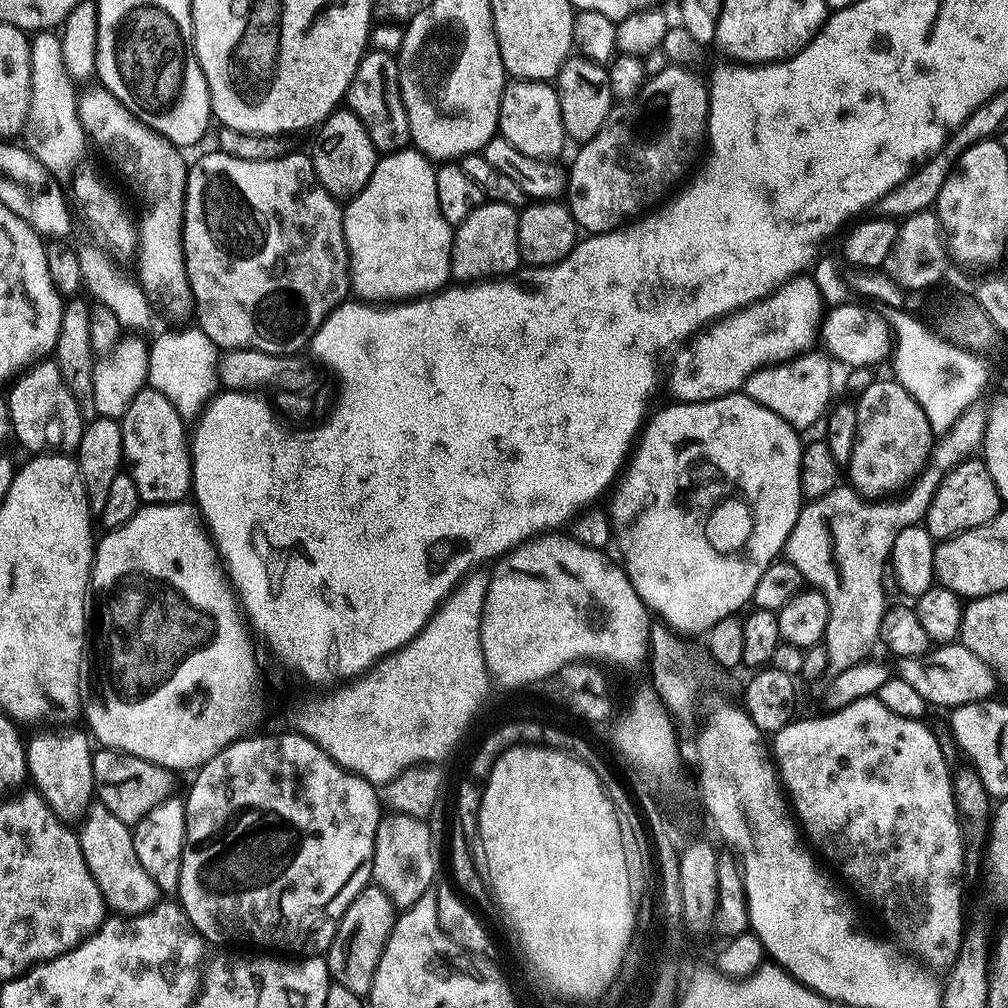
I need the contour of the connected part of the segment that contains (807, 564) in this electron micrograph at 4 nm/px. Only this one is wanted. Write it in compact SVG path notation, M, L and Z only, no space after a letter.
M973 406L964 412L963 423L953 425L933 443L928 463L897 504L866 502L855 488L837 486L830 494L822 494L822 498L809 500L801 507L782 556L800 571L805 585L826 598L830 618L822 643L828 651L829 669L848 668L873 655L872 647L877 647L886 611L882 574L889 567L894 538L898 538L902 530L923 521L942 478L983 445L985 413L978 409Z

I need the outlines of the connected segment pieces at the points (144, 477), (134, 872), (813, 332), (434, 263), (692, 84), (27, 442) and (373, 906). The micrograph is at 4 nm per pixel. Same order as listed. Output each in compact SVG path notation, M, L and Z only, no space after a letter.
M144 387L120 420L126 475L134 478L144 504L179 504L192 490L192 453L186 421L166 394Z
M103 806L91 807L80 827L78 835L82 854L86 858L90 874L94 874L94 882L98 882L98 890L102 890L105 909L125 918L151 911L161 899L162 893L154 878L142 870L142 862L138 862L132 828L114 818L114 814L110 814L110 810Z
M801 274L787 280L772 295L755 300L739 312L729 312L727 316L720 317L695 333L686 346L675 349L676 357L668 372L671 399L693 404L739 393L756 371L807 353L813 347L812 339L821 335L825 312L826 305L813 277Z
M409 146L401 152L390 152L381 155L374 166L374 174L370 174L370 182L356 196L351 197L343 205L344 237L348 247L348 271L350 273L350 288L357 292L359 299L364 302L409 302L417 298L427 298L443 289L449 283L452 275L452 234L453 225L442 218L442 210L438 206L438 186L436 185L436 168L427 156Z
M669 66L663 72L658 73L658 75L645 79L639 94L633 96L632 99L627 101L623 106L613 107L612 113L608 115L606 122L602 126L602 130L598 130L598 134L594 134L594 138L583 141L583 143L577 147L580 149L577 150L576 157L572 160L572 169L569 167L566 172L566 203L568 207L572 209L572 217L576 220L577 225L579 225L585 233L613 232L615 228L629 223L630 218L639 217L645 210L651 209L657 202L663 201L665 197L673 191L672 183L674 183L675 180L681 179L680 181L683 181L685 179L685 177L683 178L684 171L691 166L692 159L695 158L696 151L699 150L700 144L702 148L702 145L705 143L708 130L708 88L705 87L705 85L700 85L690 73L692 72L688 71L685 67Z
M37 362L6 393L10 432L32 454L72 454L80 445L85 418L55 362Z
M369 886L363 888L346 906L346 914L338 922L338 930L334 934L332 944L326 953L328 975L335 983L346 986L346 990L354 990L361 998L372 991L374 974L378 970L378 962L382 958L382 950L390 938L392 928L396 925L398 909L390 902L390 898L381 888Z

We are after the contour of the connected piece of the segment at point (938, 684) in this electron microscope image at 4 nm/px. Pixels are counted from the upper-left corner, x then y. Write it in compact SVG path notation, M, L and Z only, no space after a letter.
M959 642L941 644L924 653L923 656L905 656L895 661L895 675L900 676L902 682L914 686L918 694L930 706L936 704L945 710L951 710L963 704L973 704L979 700L989 699L992 692L998 688L996 675L986 666L978 654L966 650L966 646Z

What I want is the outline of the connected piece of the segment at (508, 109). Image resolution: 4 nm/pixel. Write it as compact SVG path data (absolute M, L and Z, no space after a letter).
M509 79L504 85L502 102L500 103L499 135L514 150L526 154L530 158L552 160L566 145L564 127L562 126L562 110L558 102L558 94L551 83L542 80Z

